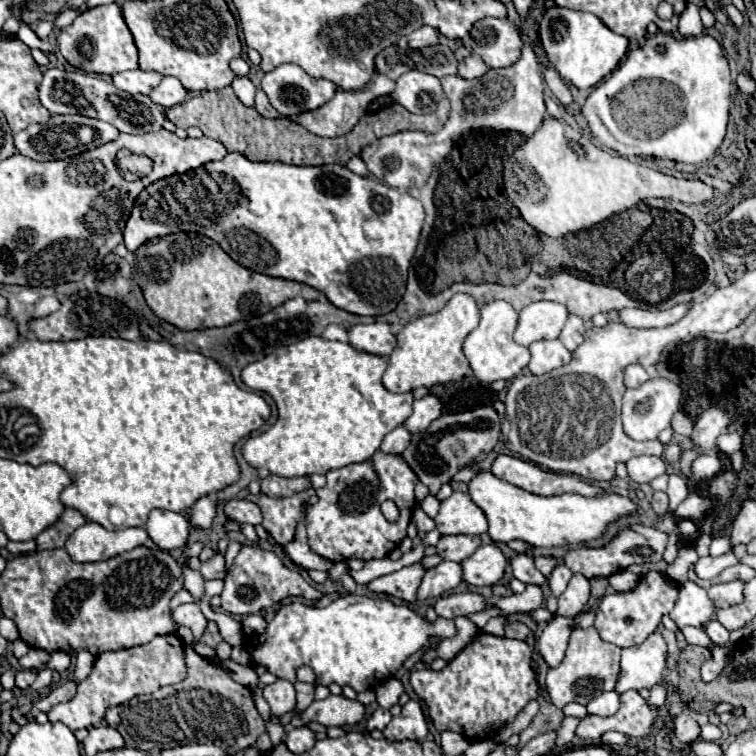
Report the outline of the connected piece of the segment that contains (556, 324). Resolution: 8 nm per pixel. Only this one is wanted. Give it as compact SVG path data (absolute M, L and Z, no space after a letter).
M537 301L521 309L519 313L519 323L513 333L513 339L529 347L535 341L541 339L557 339L565 319L567 319L567 307L553 303L553 301Z

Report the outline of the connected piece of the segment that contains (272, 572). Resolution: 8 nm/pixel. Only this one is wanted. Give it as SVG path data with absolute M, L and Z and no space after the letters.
M259 545L243 547L233 561L225 577L225 589L221 593L221 607L231 615L249 615L259 613L261 609L275 607L285 597L301 595L305 599L321 599L321 591L313 589L295 569L289 569L273 551L263 551Z

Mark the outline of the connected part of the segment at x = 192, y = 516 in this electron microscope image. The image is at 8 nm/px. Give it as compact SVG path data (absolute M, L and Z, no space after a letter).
M205 495L205 497L197 499L185 513L189 517L191 527L195 527L195 529L209 529L211 521L215 517L215 511L217 511L215 499L211 495Z

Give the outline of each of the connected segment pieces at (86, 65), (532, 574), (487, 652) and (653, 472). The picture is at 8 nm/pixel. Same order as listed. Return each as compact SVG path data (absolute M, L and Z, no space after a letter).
M117 3L99 5L83 11L69 27L59 29L57 47L69 65L87 73L115 75L119 71L137 69L137 47Z
M519 553L511 559L511 571L513 575L523 581L523 583L535 583L535 585L543 585L547 579L537 571L533 557L529 553Z
M477 633L473 637L473 643L467 643L461 653L451 659L445 669L433 671L433 669L417 669L411 671L409 679L413 691L417 697L427 705L427 713L435 725L437 731L455 731L461 733L467 741L483 741L495 731L503 729L507 723L511 723L517 713L533 699L537 699L537 681L535 673L531 669L531 649L525 641L519 639L507 639L507 637L495 637L489 633Z
M633 457L627 463L627 475L635 483L651 483L657 475L665 473L665 461L661 457Z

